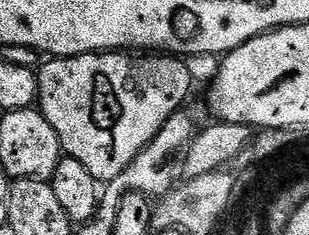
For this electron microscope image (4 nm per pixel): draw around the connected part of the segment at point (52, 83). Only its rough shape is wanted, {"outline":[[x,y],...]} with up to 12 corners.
{"outline":[[50,58],[37,107],[99,182],[195,87],[186,60]]}

